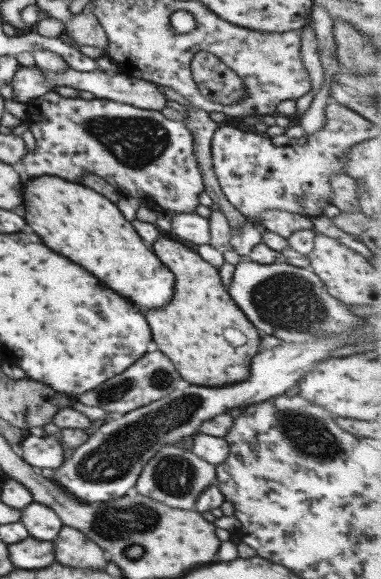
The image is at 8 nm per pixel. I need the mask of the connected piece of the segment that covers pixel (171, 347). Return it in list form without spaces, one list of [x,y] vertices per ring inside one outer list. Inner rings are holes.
[[[168,235],[159,237],[151,245],[151,250],[174,277],[171,301],[161,309],[144,313],[158,350],[171,359],[181,379],[191,385],[221,387],[225,383],[239,383],[241,379],[247,379],[249,359],[257,353],[260,335],[229,297],[219,280],[218,269]],[[227,327],[241,331],[247,337],[247,343],[231,347],[223,337],[223,329]]]

